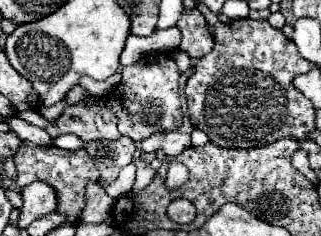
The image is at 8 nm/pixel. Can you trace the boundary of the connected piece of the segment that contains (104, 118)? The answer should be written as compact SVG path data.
M88 98L78 104L66 106L58 120L46 120L36 110L18 112L22 120L28 124L44 128L52 138L60 134L76 134L78 138L90 140L118 140L118 118L116 114L102 102L102 98Z

